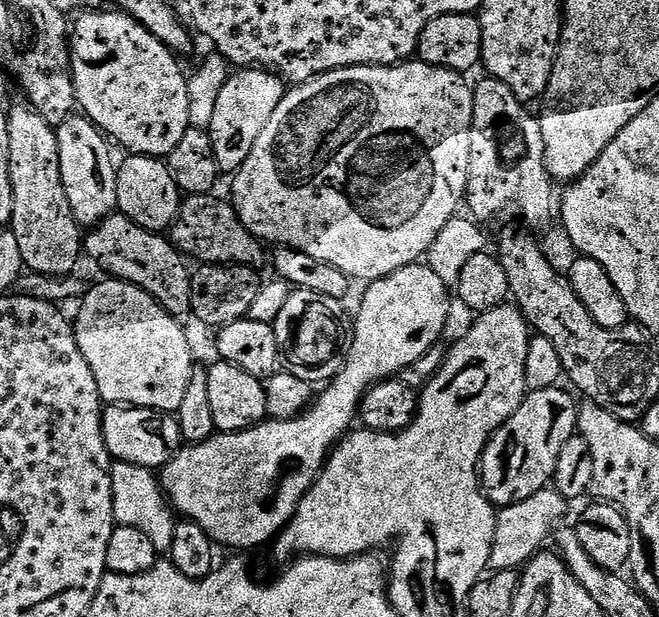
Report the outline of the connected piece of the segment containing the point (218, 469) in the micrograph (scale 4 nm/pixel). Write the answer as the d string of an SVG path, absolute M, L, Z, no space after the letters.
M417 262L406 266L402 270L398 270L389 276L383 276L380 280L373 280L367 285L368 288L364 292L364 301L360 304L360 313L355 313L354 316L354 335L352 338L352 349L348 355L348 363L338 376L335 376L332 381L323 389L324 392L306 411L295 415L291 420L282 420L279 418L265 419L263 424L256 424L253 428L248 428L244 432L222 432L217 431L215 435L209 437L208 440L200 443L189 443L187 446L181 447L180 451L173 456L164 469L159 473L158 479L163 487L163 491L173 509L185 521L195 521L198 527L206 532L209 538L217 545L225 544L228 548L256 548L259 544L275 541L276 537L283 532L284 527L292 521L294 514L298 510L298 506L302 502L302 498L308 491L312 489L312 485L316 483L316 478L320 471L324 468L324 463L328 461L328 457L333 448L353 431L354 425L358 420L360 411L360 403L364 401L364 395L375 386L384 380L391 380L404 367L408 367L420 358L426 355L432 348L437 347L441 343L440 335L444 332L444 327L448 324L448 292L449 285L444 284L441 278L435 274L434 270L428 267L427 263Z

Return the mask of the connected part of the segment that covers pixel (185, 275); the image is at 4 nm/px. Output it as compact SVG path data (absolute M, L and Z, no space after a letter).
M119 214L108 216L89 232L83 237L83 251L98 267L105 268L109 277L146 290L146 294L153 296L175 320L184 322L192 316L193 273L190 268L188 272L185 257L171 239L146 230Z

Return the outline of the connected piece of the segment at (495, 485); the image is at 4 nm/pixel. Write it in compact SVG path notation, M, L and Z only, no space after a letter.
M562 389L529 391L515 414L488 441L481 456L481 487L493 507L525 501L553 481L562 446L579 429L579 401L569 389Z

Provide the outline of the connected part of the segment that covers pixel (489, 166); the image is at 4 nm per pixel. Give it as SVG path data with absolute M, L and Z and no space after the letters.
M484 78L484 81L479 85L475 85L472 97L474 98L474 114L472 115L472 133L470 134L470 174L468 175L468 190L466 193L466 208L469 208L471 215L477 221L485 222L484 220L492 220L495 216L500 216L503 212L517 212L521 216L523 223L529 229L537 230L536 228L544 228L551 222L552 216L554 220L554 213L558 208L558 192L554 187L554 181L550 173L548 173L548 163L546 162L546 142L542 138L542 126L540 125L540 116L537 113L532 113L527 103L520 100L514 94L514 90L510 90L510 86L503 84L501 80L494 80L491 78Z

